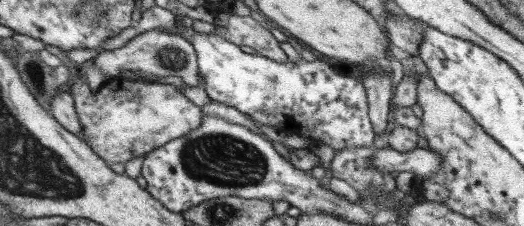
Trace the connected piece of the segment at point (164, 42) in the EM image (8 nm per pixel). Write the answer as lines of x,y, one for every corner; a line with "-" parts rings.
151,29
133,36
122,47
99,52
90,61
103,75
103,83
119,77
121,69
160,76
161,78
179,77
181,84
186,87
195,87
199,83
196,51
189,41
179,33
167,33
163,30

